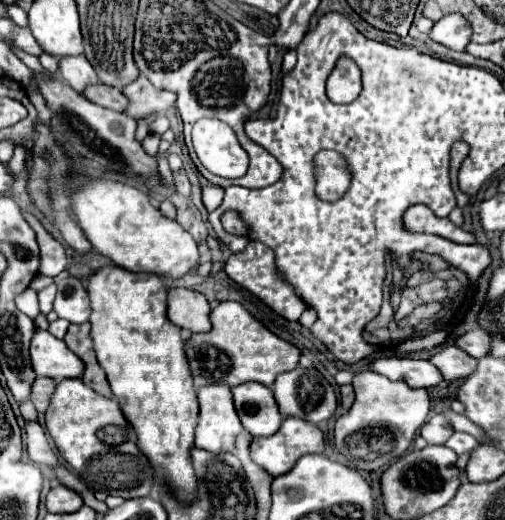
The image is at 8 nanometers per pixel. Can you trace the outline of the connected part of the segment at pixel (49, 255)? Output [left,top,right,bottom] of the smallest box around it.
[23,213,67,277]

